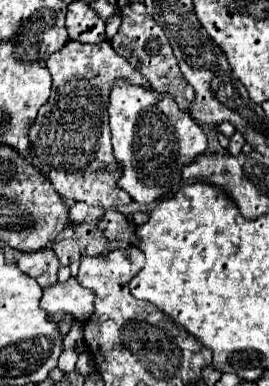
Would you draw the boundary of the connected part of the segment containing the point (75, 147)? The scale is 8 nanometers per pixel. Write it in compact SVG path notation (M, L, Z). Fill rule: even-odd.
M69 41L47 59L47 69L53 77L51 99L39 109L39 115L29 129L29 155L35 167L53 183L63 199L85 201L103 209L119 209L133 199L117 187L119 165L111 149L111 133L107 127L109 91L115 79L125 77L129 83L149 87L135 67L127 63L113 47L103 41L97 45Z

